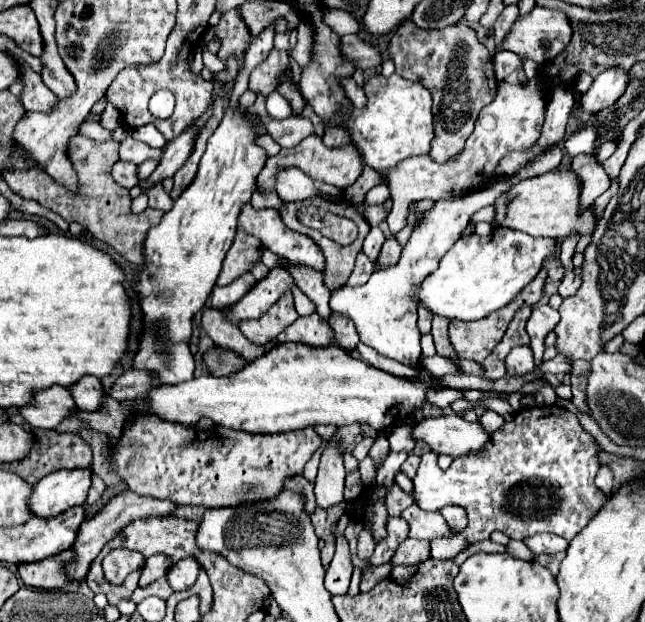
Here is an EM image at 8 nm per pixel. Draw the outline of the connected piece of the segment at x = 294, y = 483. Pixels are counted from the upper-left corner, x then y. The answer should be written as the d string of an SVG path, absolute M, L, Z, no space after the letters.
M292 476L292 480L286 480L284 488L294 490L294 492L306 492L306 494L308 494L308 506L314 508L314 498L312 498L312 488L314 488L314 484L308 482L304 476Z

